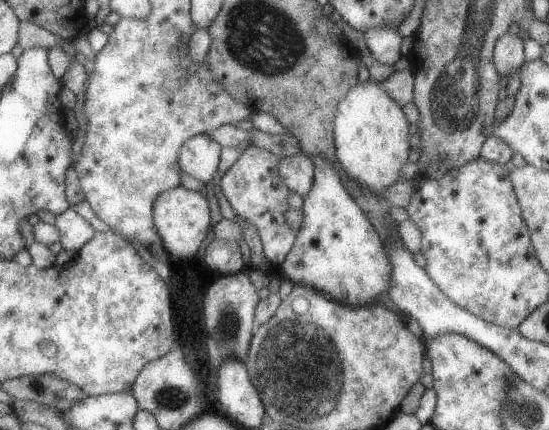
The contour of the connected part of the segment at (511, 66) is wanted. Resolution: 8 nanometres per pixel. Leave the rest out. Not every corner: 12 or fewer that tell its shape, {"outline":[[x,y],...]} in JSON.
{"outline":[[507,31],[497,42],[494,63],[511,77],[526,63],[524,39]]}

